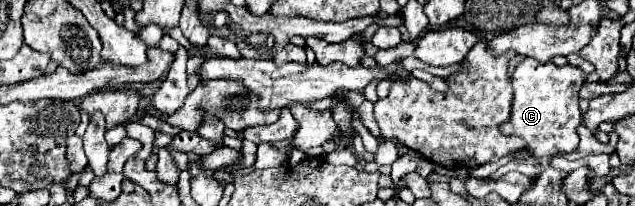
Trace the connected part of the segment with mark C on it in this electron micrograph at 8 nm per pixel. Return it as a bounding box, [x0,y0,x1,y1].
[501,57,585,157]

